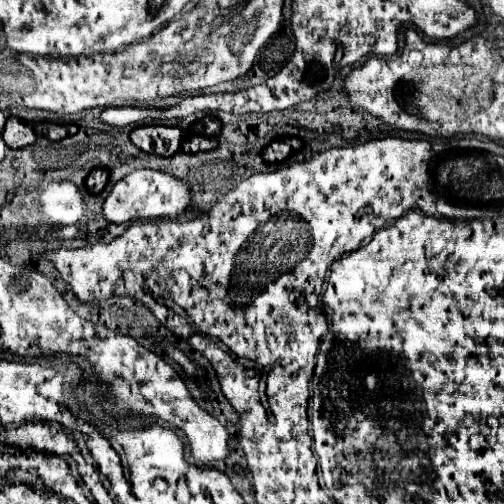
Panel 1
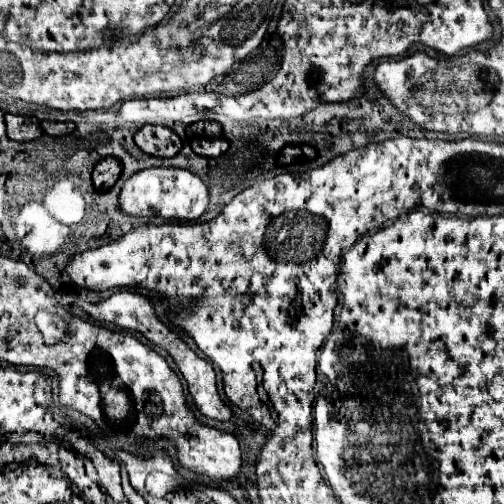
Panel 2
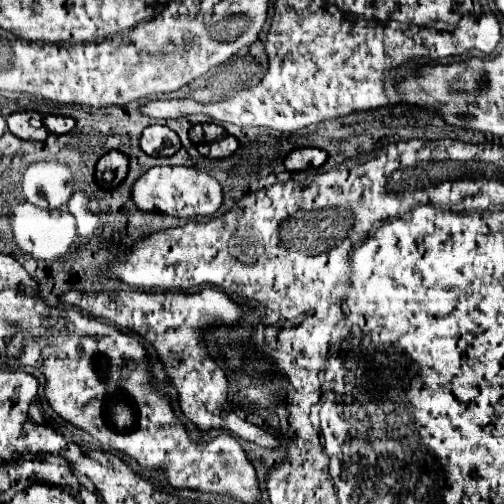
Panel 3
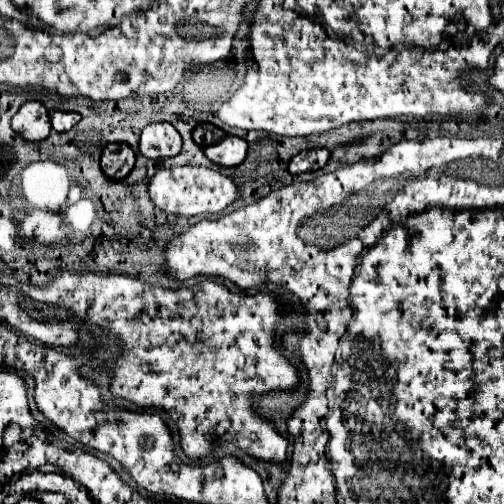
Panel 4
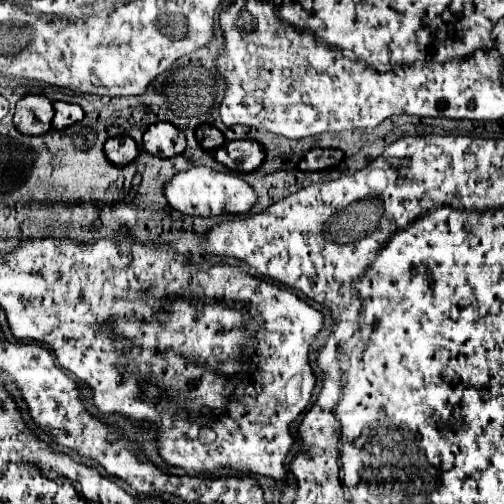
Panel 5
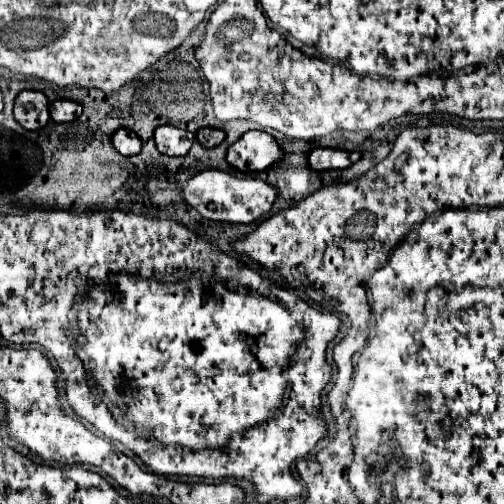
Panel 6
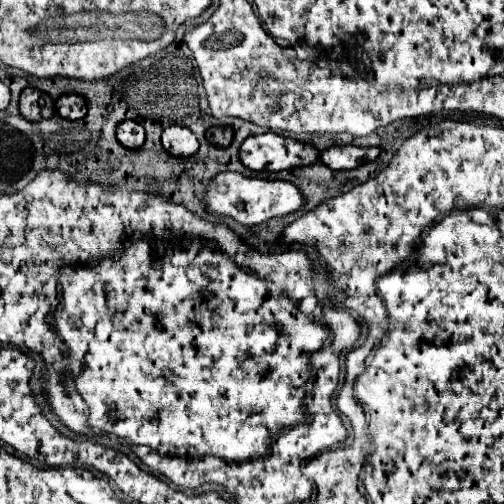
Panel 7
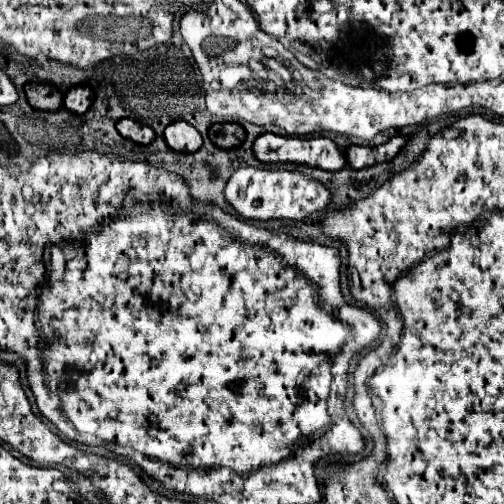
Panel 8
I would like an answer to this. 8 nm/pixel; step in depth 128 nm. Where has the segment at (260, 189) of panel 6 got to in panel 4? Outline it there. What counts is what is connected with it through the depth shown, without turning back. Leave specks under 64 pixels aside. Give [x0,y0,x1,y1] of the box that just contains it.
[148,166,238,218]

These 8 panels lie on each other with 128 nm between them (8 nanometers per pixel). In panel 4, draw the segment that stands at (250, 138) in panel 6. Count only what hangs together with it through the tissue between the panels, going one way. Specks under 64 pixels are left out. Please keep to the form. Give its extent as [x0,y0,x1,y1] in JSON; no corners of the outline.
[204,136,248,166]

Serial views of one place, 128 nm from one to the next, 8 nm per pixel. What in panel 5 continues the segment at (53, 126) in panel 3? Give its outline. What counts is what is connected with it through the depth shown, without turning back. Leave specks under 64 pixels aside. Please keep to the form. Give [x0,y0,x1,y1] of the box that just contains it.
[52,102,84,130]

